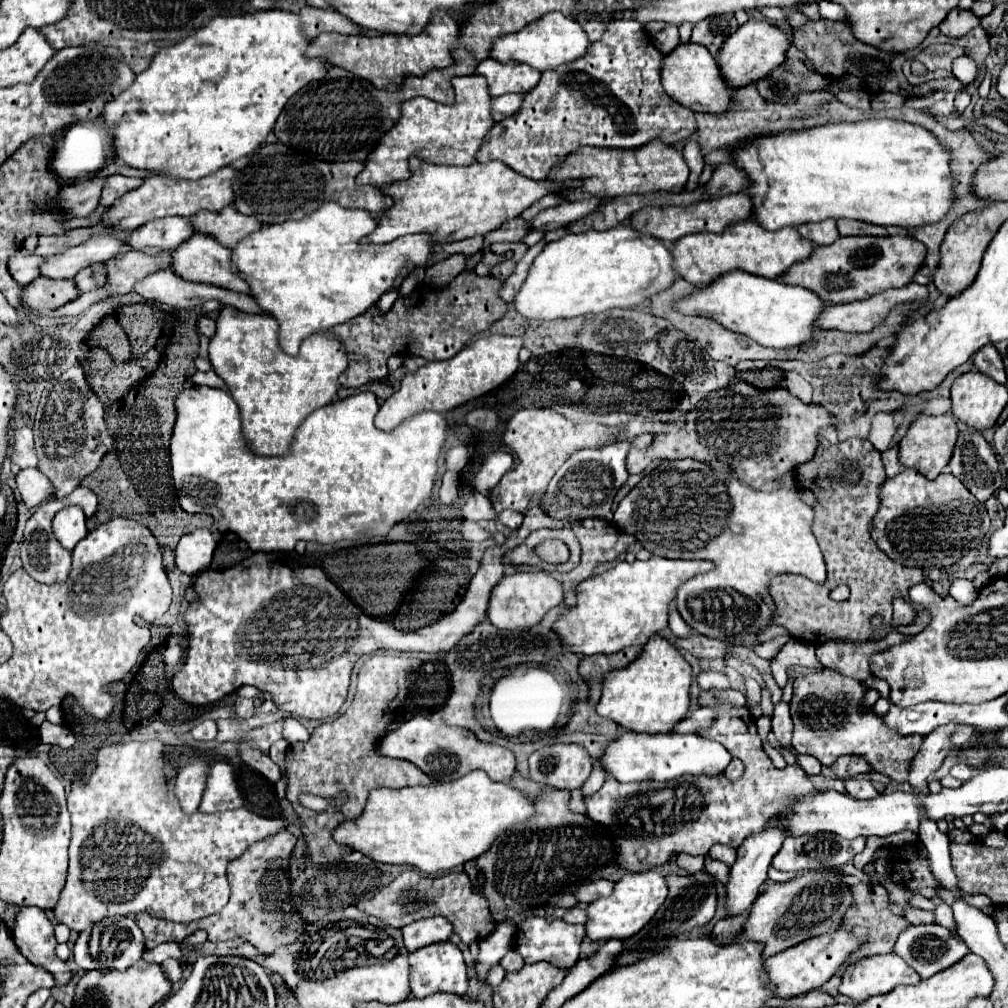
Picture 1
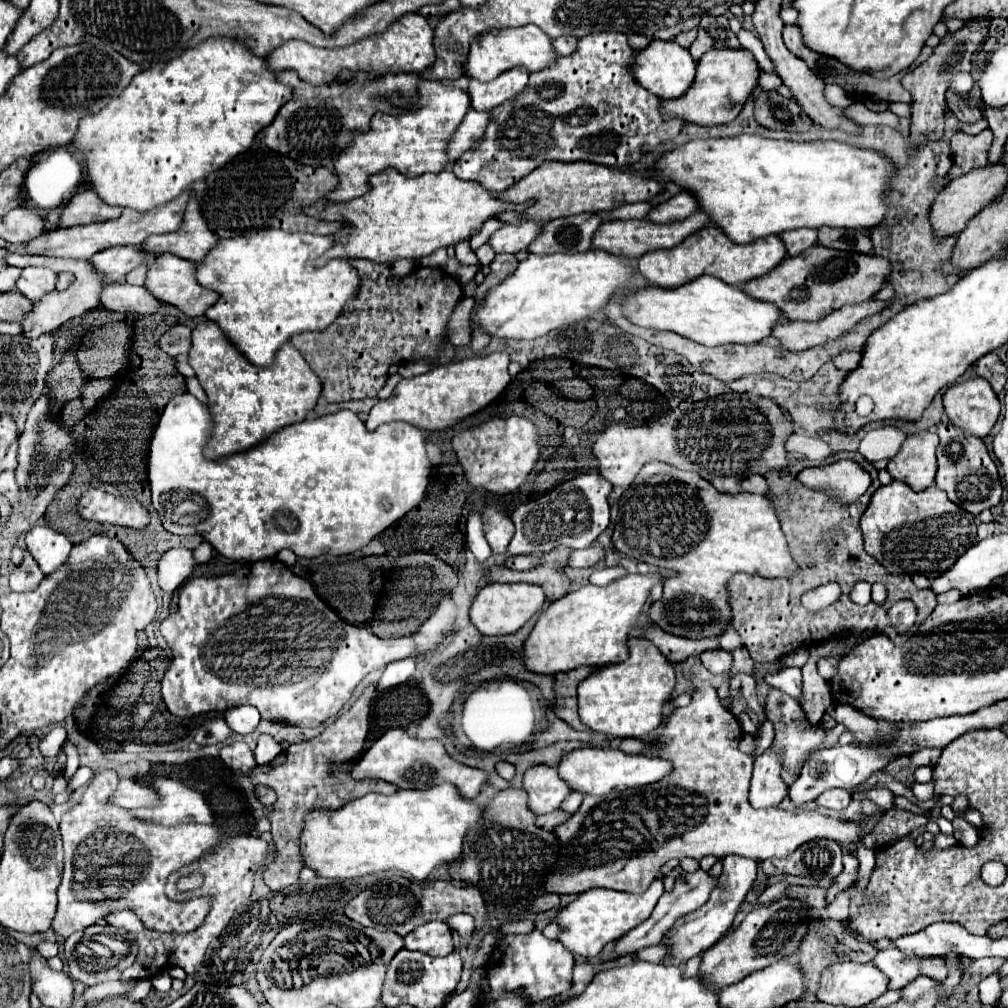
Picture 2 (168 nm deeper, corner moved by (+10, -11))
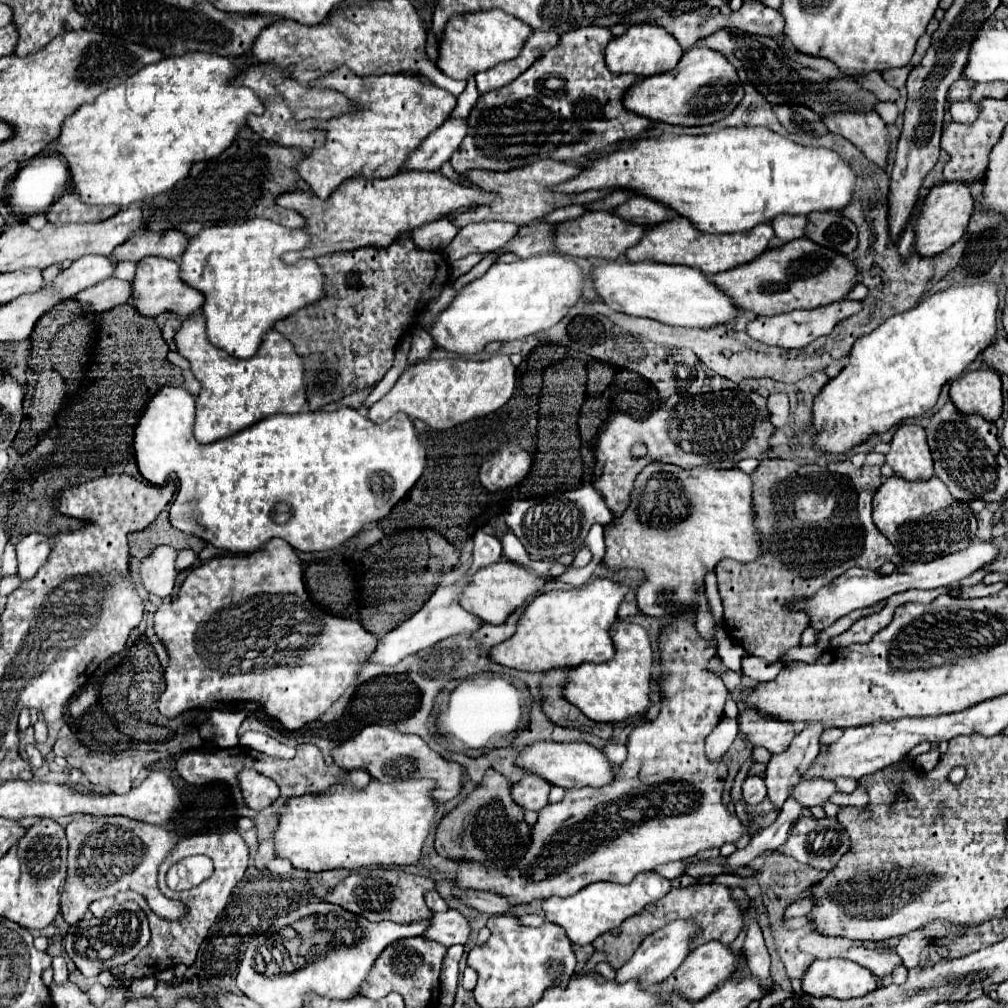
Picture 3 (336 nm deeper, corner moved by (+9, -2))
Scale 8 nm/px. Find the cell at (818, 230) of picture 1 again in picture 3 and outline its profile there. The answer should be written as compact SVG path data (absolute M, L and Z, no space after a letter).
M783 215L783 217L775 217L775 221L771 221L771 225L775 229L773 247L781 247L789 241L795 241L795 239L803 237L805 227L807 227L807 217Z

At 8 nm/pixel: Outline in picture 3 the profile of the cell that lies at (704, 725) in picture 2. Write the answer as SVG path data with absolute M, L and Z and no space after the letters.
M677 617L659 635L659 649L661 649L661 663L663 663L663 667L661 667L661 673L663 673L661 675L661 689L663 689L661 713L657 715L657 719L653 719L653 721L649 721L645 725L639 725L639 727L635 727L631 731L631 735L627 739L629 755L627 755L625 763L619 765L619 777L615 777L615 781L611 785L605 785L605 787L569 789L561 803L555 803L555 805L549 803L543 811L539 811L539 819L533 825L531 845L529 845L529 849L525 853L525 859L517 867L511 867L507 871L505 869L483 869L483 865L461 861L461 869L457 873L457 885L467 887L467 889L477 889L477 891L495 891L499 895L505 895L509 901L519 901L519 903L523 903L523 901L529 903L533 899L547 899L547 897L553 897L553 895L569 897L571 893L577 893L579 889L583 889L583 887L587 887L589 883L595 883L595 881L613 881L613 883L629 885L635 875L639 875L643 871L653 871L661 863L671 863L671 861L679 861L679 859L691 859L703 849L715 849L715 847L719 849L725 843L737 843L745 833L749 833L749 835L755 833L755 829L751 827L751 819L749 819L749 825L745 825L743 819L737 813L727 811L727 807L723 805L723 791L725 791L725 785L729 781L729 757L723 755L721 759L711 761L705 755L705 739L717 727L717 723L723 719L723 705L725 705L725 695L727 695L727 689L725 689L721 677L707 669L709 659L715 655L715 645L711 641L705 641L705 639L699 637L699 633L695 631L695 621L691 621L689 617Z

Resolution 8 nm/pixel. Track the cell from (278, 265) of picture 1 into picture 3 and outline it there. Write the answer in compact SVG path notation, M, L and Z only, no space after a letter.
M251 219L241 225L217 225L191 237L191 245L181 257L183 281L205 295L203 315L207 319L207 337L229 355L239 359L253 357L263 335L277 321L315 305L325 295L325 275L315 259L303 259L287 265L281 255L301 251L311 235L303 229L289 229L269 219Z

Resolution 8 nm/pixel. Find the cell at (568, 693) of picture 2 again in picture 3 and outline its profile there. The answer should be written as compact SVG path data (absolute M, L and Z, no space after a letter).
M551 669L545 673L545 677L541 681L545 715L561 727L575 727L581 731L593 731L595 735L609 739L611 737L609 729L613 729L611 725L605 725L605 731L599 731L595 721L585 717L573 703L569 703L563 697L563 685L567 681L567 675L569 675L569 669Z

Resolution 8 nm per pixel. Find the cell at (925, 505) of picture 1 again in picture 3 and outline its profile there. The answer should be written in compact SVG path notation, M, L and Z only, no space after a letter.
M899 475L887 477L873 497L873 523L903 559L915 563L933 561L967 547L977 531L969 503L951 497L949 489L937 477L919 483L911 483Z

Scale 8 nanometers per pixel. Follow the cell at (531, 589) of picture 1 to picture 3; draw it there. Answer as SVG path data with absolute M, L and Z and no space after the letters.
M501 557L497 563L479 569L469 583L465 585L463 593L461 593L461 605L465 611L473 613L475 617L483 619L485 623L491 625L501 625L513 611L517 611L519 607L523 607L531 597L535 597L545 585L545 579L539 575L529 573L527 569L523 569L521 565L507 561L505 557Z

